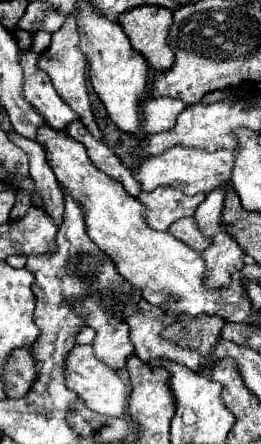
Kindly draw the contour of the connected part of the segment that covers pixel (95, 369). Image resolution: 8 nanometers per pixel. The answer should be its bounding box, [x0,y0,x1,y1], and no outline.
[67,345,129,417]

